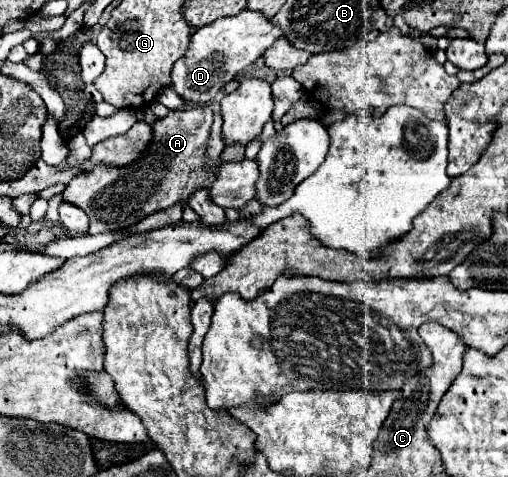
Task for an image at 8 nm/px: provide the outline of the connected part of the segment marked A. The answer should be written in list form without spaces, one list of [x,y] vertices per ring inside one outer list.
[[[208,105],[170,111],[168,117],[152,123],[152,141],[146,153],[138,161],[134,161],[134,165],[126,165],[126,167],[96,165],[90,173],[78,173],[78,177],[72,177],[72,181],[66,185],[64,201],[78,205],[90,215],[90,235],[124,229],[128,225],[142,221],[154,211],[170,209],[174,203],[188,199],[196,189],[210,187],[210,181],[218,175],[220,165],[206,169],[206,161],[208,161],[206,145],[210,139],[210,127],[212,127],[212,109]]]

